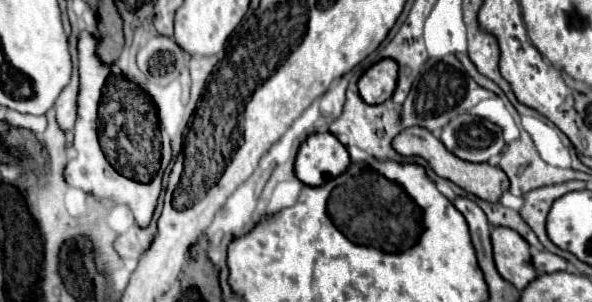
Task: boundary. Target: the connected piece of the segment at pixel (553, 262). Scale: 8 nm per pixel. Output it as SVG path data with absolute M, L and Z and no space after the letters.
M537 251L533 253L533 267L537 273L555 273L555 271L563 271L565 269L565 259L561 259L559 255L553 255L549 251Z

